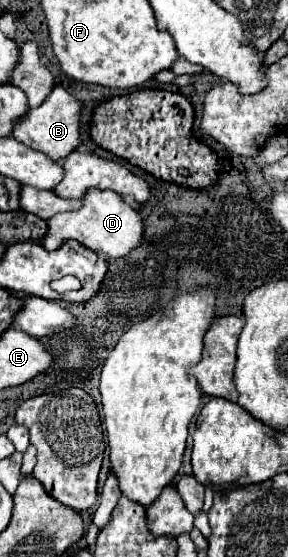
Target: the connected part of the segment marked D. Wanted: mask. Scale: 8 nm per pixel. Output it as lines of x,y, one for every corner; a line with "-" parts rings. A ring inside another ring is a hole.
87,188
87,192
81,196
79,210
61,212
47,220
47,232
41,238
41,246
53,250
59,248
59,244
65,240
77,240
89,250
103,254
105,258
123,258
127,252
137,248
137,244
141,244
141,232
141,216
127,202
123,202
117,192

